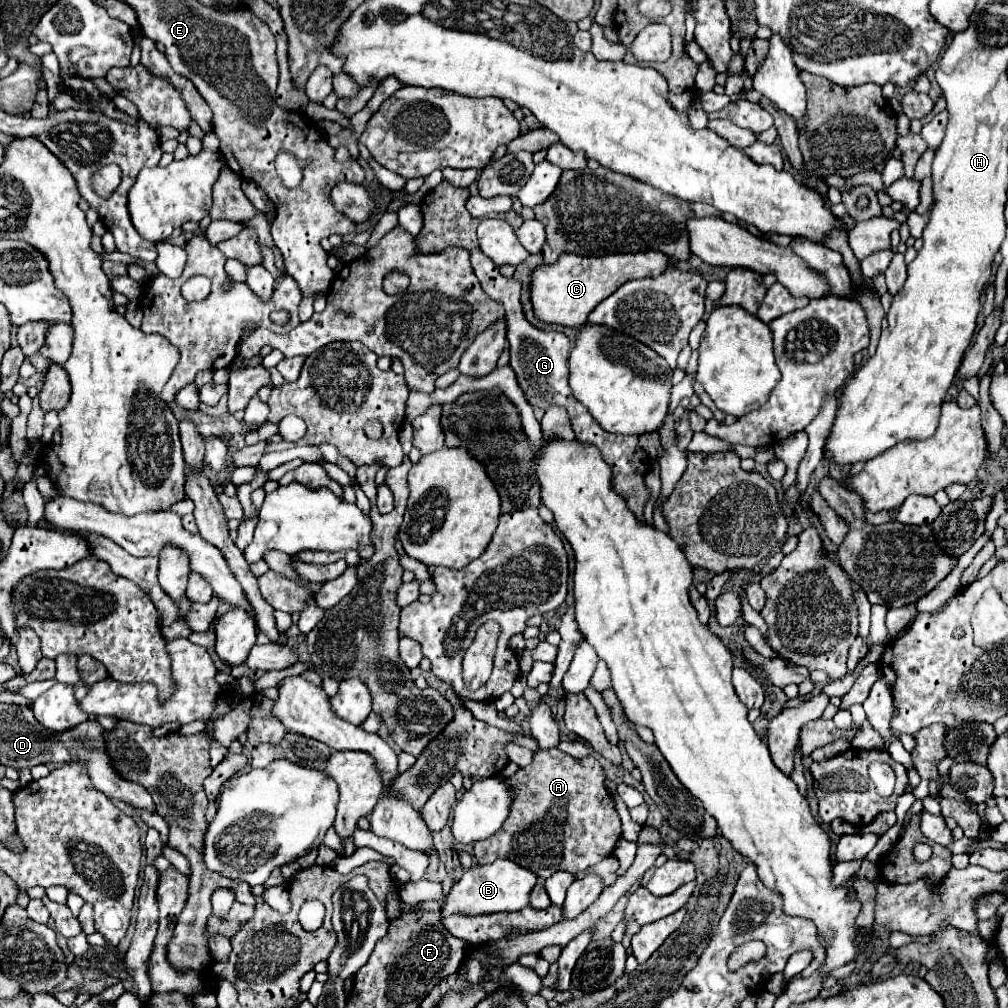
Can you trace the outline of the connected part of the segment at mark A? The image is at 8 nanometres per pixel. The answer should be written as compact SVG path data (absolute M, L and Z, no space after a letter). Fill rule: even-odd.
M560 749L536 751L532 763L522 767L512 777L520 777L518 779L520 795L512 803L512 809L510 809L508 819L504 821L504 827L500 827L500 831L496 831L496 835L482 839L480 843L474 843L474 857L480 865L494 863L496 859L510 859L510 861L516 861L518 865L534 871L540 879L546 879L546 877L554 875L556 871L570 871L576 875L576 873L586 871L588 867L596 865L598 861L606 859L612 853L612 849L622 833L620 817L618 817L618 813L614 809L614 801L604 785L606 775L604 775L600 763L592 755L588 755L586 759L574 759L566 753L562 753Z

